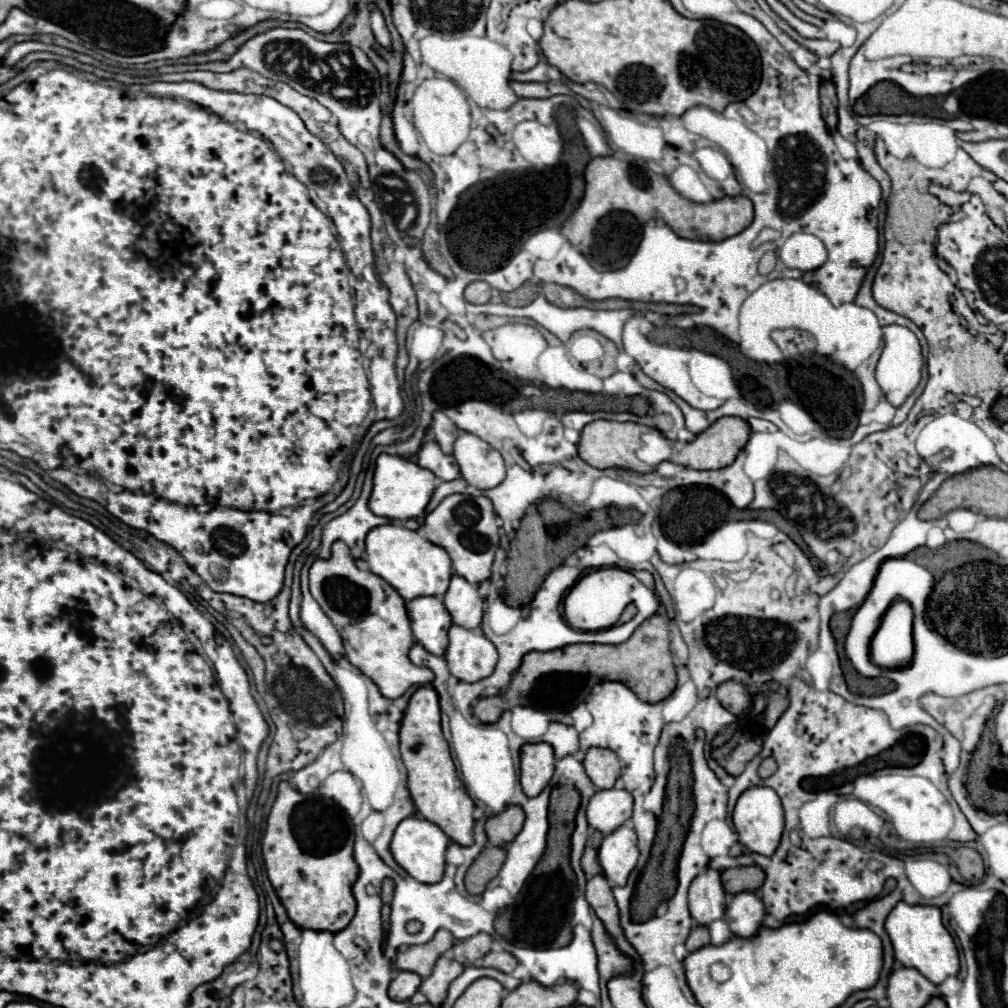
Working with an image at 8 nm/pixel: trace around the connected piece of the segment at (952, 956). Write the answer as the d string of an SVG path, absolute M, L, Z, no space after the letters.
M899 902L885 920L885 930L891 938L895 960L901 966L919 970L933 984L941 984L945 978L955 976L959 972L959 954L951 934L945 930L941 922L941 910L937 906L911 906L907 902Z

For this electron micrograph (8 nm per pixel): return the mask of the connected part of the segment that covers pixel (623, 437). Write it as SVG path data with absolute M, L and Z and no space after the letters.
M595 420L591 424L587 424L581 430L581 440L577 444L579 456L593 468L627 468L627 470L635 470L635 472L651 472L651 466L643 464L637 456L635 450L641 444L641 434L649 430L641 424L633 424L633 422L611 422L611 420Z

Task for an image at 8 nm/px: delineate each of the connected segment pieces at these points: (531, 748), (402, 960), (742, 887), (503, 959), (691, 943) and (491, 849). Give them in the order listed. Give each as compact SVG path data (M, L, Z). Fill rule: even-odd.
M545 742L525 744L521 748L521 786L527 796L537 796L553 776L555 756Z
M439 930L427 944L419 944L419 946L407 946L405 950L401 950L397 954L395 966L397 970L409 970L419 974L421 978L427 978L433 970L433 964L437 962L437 958L449 950L455 944L455 938L449 930Z
M741 866L741 868L729 868L721 872L721 882L727 894L739 894L739 892L755 892L765 882L765 874L757 866Z
M489 952L487 956L483 956L483 966L509 974L509 972L515 970L517 960L509 952Z
M697 926L697 928L691 930L691 934L689 934L687 942L685 942L685 948L689 952L695 952L695 950L707 946L707 944L709 944L709 930L705 926Z
M487 846L471 864L465 876L465 888L471 896L479 896L485 892L485 886L491 878L495 878L503 866L505 850L497 846Z

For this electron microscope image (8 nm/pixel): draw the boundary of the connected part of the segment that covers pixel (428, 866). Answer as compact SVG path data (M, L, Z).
M409 816L405 818L391 840L391 854L395 858L395 862L409 874L413 876L417 882L425 882L425 884L435 884L443 878L443 870L445 870L445 850L449 846L449 838L445 836L445 832L431 824L425 818L419 816Z

